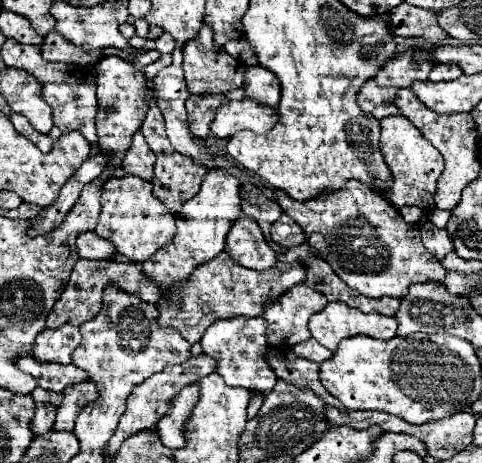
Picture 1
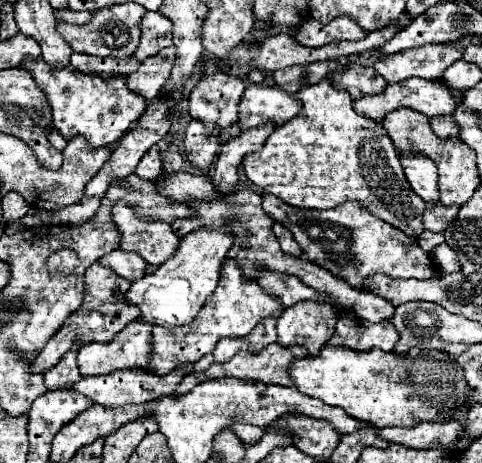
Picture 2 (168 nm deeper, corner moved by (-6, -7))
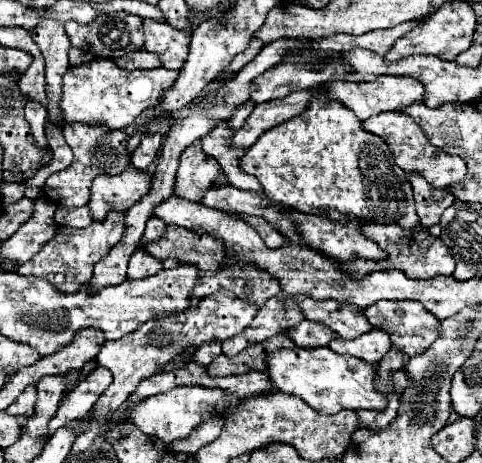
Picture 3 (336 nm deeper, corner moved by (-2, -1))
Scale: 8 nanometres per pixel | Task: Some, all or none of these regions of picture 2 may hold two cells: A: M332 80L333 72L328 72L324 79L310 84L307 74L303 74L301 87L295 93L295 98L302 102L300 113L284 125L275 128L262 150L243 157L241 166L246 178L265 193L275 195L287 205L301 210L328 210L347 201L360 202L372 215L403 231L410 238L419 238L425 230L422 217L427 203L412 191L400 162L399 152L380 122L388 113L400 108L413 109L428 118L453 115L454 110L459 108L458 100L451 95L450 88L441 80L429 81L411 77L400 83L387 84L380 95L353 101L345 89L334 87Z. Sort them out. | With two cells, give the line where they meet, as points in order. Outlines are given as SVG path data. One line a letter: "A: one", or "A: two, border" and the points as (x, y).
A: two, border (353, 101), (352, 105), (358, 112), (379, 123)

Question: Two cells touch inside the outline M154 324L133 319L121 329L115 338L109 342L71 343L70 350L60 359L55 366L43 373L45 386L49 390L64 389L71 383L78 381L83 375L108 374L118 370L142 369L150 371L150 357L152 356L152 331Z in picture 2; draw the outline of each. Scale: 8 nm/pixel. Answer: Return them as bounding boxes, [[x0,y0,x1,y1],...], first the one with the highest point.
[[77,319,154,374],[43,342,83,390]]

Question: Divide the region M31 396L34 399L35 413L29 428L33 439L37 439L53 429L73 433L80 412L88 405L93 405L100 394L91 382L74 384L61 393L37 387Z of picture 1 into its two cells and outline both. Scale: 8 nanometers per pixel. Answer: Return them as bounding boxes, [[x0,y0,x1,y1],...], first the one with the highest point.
[[53,382,100,433],[29,387,63,439]]

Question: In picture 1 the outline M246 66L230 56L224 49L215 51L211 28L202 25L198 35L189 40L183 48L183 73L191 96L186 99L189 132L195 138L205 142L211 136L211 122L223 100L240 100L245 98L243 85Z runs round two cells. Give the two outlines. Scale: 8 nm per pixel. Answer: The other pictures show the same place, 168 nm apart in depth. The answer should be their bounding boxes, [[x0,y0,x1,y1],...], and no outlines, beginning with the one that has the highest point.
[[183,25,246,95],[186,87,245,142]]

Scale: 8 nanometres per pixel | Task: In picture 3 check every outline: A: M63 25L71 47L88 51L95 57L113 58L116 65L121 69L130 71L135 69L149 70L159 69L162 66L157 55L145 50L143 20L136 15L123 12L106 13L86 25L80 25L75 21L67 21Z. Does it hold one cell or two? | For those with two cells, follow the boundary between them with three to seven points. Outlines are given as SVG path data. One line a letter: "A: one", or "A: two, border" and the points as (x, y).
A: two, border (144, 50), (128, 52), (123, 56), (113, 59)

